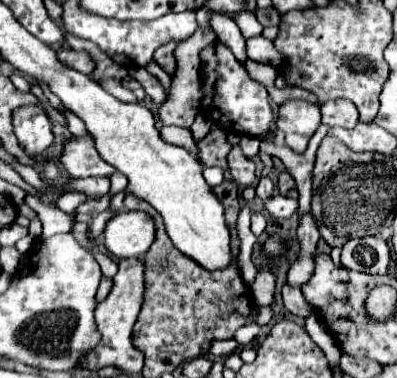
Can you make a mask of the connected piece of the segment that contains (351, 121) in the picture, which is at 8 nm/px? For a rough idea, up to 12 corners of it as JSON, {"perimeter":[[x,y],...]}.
{"perimeter":[[348,99],[322,105],[322,123],[352,129],[358,109]]}

